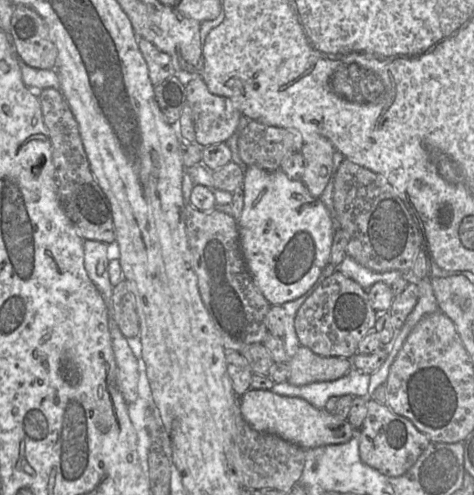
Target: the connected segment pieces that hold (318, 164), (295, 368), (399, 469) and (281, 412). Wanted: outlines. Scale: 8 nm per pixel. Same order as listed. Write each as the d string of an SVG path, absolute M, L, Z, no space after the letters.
M325 137L303 144L300 153L304 157L304 174L301 178L314 197L320 197L329 182L336 148Z
M301 344L289 359L288 365L287 382L296 386L333 381L341 378L353 368L352 360L349 358L320 356Z
M367 398L367 414L359 431L361 461L389 477L405 474L431 443L407 418L394 413L387 404Z
M249 389L239 398L243 419L255 430L280 436L302 449L348 442L355 429L348 422L299 397L281 396L270 390Z

